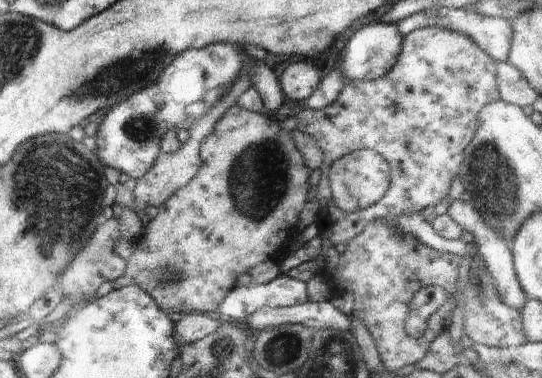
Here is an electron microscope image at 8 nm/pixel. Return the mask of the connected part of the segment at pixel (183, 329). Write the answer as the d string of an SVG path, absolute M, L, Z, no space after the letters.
M186 313L175 323L175 334L178 348L186 343L193 343L212 334L220 322L212 319L207 313Z

